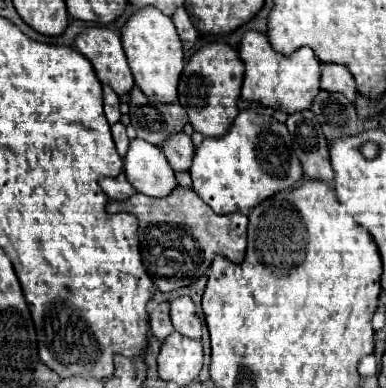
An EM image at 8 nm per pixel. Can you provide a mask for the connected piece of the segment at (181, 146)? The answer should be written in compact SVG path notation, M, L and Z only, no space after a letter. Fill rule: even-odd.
M185 132L181 134L175 134L173 138L169 138L163 146L161 146L165 158L169 160L171 168L175 172L189 172L191 168L191 162L189 162L189 156L193 158L195 154L195 146L191 144L191 150L189 150L189 136Z

